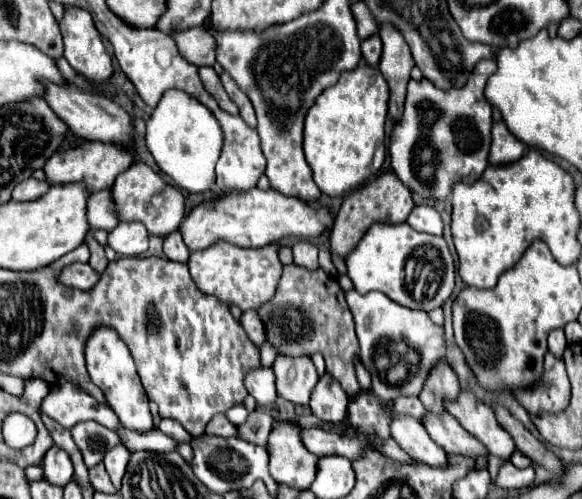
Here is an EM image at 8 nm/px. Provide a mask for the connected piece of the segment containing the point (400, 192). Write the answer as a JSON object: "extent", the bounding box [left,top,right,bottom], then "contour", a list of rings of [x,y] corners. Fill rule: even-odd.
{"extent":[329,172,413,258],"contour":[[[385,172],[381,176],[377,176],[375,180],[371,180],[369,184],[361,186],[361,190],[351,192],[335,218],[335,224],[329,232],[329,244],[331,244],[331,254],[339,256],[339,258],[347,258],[351,254],[351,250],[357,246],[357,242],[361,240],[363,232],[367,232],[367,228],[373,222],[389,222],[389,224],[399,224],[405,222],[409,212],[413,210],[413,200],[411,200],[411,190],[407,190],[407,186],[403,186],[403,182],[393,174],[393,172]]]}

